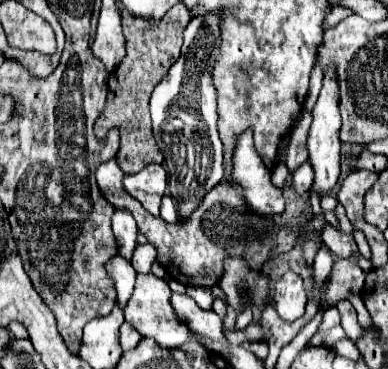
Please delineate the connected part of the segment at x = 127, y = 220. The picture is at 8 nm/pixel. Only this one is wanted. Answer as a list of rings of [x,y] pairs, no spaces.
[[[116,210],[116,214],[112,216],[112,230],[118,242],[118,254],[130,260],[136,248],[136,236],[138,236],[138,228],[132,214],[124,210]]]

